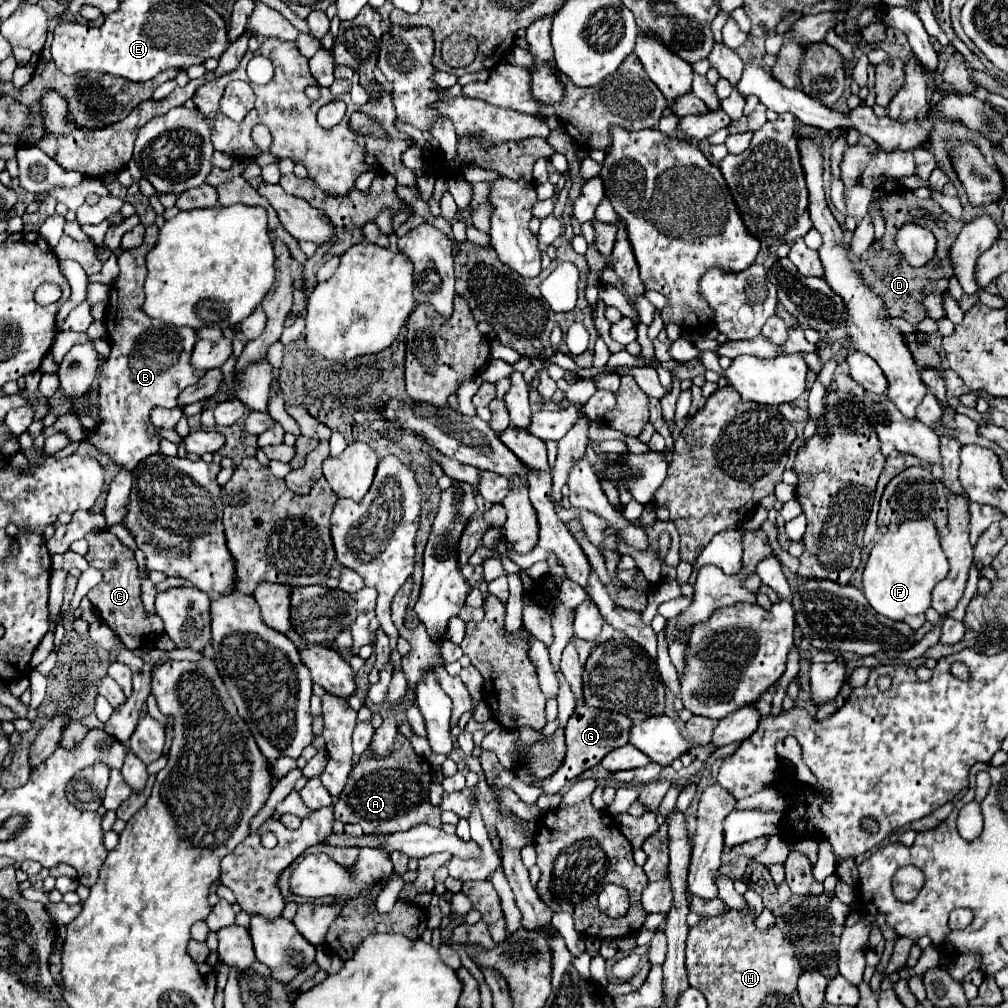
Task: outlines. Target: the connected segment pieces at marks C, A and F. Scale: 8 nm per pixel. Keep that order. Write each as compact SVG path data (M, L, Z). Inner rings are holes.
M107 529L87 533L85 539L89 543L89 551L87 551L85 559L89 561L91 567L97 567L99 571L103 571L103 581L87 593L89 601L97 609L99 617L113 631L117 631L117 635L123 637L123 643L127 645L127 649L137 649L137 647L147 645L147 643L155 641L157 637L161 637L163 635L163 621L159 619L157 613L153 613L153 615L147 613L143 607L143 601L141 601L143 575L141 575L139 565L135 561L133 549L123 545L121 539L113 533L109 533Z
M399 733L389 759L375 761L365 755L359 759L335 803L335 819L341 823L359 823L365 833L409 831L423 823L441 827L441 811L429 803L429 769L431 763L419 757Z
M907 521L895 533L885 533L873 547L863 571L863 595L883 617L903 621L907 615L921 615L931 607L935 583L949 573L949 561L941 551L937 529L931 521Z

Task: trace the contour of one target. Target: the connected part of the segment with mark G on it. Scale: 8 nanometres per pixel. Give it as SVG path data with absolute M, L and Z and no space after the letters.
M577 705L573 715L569 717L565 729L563 729L565 745L567 745L565 759L563 759L561 767L553 775L549 775L543 781L539 781L539 787L545 793L559 793L565 787L565 783L569 783L571 779L581 775L585 769L591 769L593 765L597 765L603 759L603 755L607 755L609 751L613 751L617 747L623 747L627 743L629 727L631 727L631 719L627 719L625 715L603 711L603 709L585 707L585 705Z

